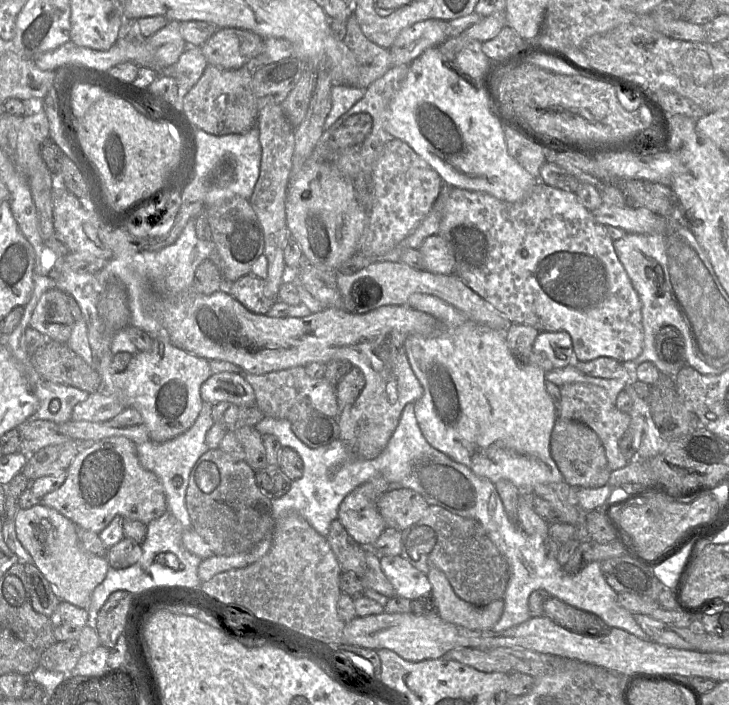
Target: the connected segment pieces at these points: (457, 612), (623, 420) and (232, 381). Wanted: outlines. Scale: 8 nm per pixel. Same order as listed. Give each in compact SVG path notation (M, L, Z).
M431 570L427 576L432 584L432 598L437 614L444 621L471 630L491 630L501 618L504 610L503 599L485 606L476 606L455 593L442 571Z
M567 383L559 387L561 399L557 406L557 418L574 420L590 427L600 438L611 471L625 467L629 461L623 456L619 442L629 428L631 416L620 411L613 403L606 391L599 386L587 383Z
M240 373L212 374L201 386L200 395L203 402L211 405L219 402L230 402L240 407L256 405L254 390Z

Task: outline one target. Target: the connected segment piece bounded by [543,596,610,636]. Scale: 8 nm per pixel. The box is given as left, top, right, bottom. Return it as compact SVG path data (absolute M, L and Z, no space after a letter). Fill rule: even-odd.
M553 596L544 601L543 612L544 616L557 625L578 634L601 636L610 630L597 615L571 606Z

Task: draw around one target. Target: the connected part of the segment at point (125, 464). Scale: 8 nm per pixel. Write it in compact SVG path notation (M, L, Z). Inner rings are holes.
M124 436L105 438L82 449L66 469L64 483L47 493L41 503L57 510L77 527L97 534L116 516L147 525L167 510L162 483L141 466L136 444Z

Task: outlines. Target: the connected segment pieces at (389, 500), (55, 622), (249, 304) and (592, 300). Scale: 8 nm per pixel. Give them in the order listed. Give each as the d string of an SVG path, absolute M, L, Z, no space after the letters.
M401 488L382 494L377 507L386 527L403 531L423 517L429 504L414 490Z
M61 601L49 617L56 641L77 640L81 630L89 623L88 611Z
M246 275L230 284L227 291L247 310L255 314L266 314L277 298L265 294L266 280Z
M538 182L524 199L518 202L507 202L486 192L460 189L444 184L435 203L438 203L440 212L438 235L442 236L452 248L455 259L454 274L513 323L532 326L539 332L567 332L572 339L577 360L580 362L610 357L623 363L641 354L644 340L641 300L615 252L614 241L609 236L606 226L594 219L592 212L581 203L574 192Z

